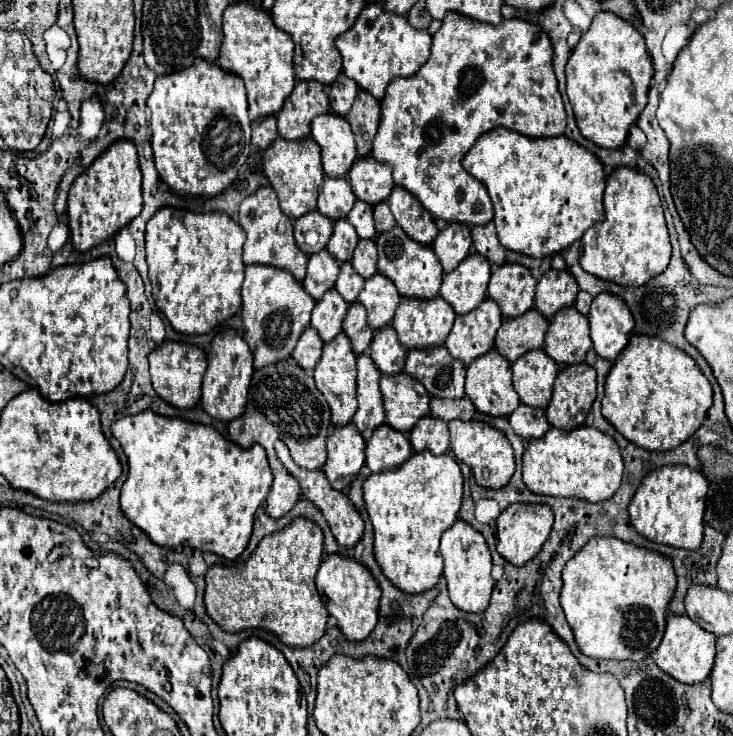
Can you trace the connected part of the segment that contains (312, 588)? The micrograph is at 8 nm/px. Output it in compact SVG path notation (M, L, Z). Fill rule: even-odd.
M298 518L284 530L264 536L250 558L233 570L230 566L214 564L204 576L208 616L226 632L264 628L274 632L288 646L310 646L324 634L328 620L324 600L314 584L318 564L324 556L322 542L320 526L308 518Z

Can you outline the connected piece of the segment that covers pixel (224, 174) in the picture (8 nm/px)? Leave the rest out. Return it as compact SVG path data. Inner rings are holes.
M198 58L184 70L158 76L148 108L156 170L174 192L216 196L236 180L250 152L246 86L240 76Z

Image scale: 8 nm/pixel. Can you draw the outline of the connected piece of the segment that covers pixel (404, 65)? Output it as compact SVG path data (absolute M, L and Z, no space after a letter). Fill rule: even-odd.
M370 2L364 6L354 26L336 38L336 46L344 58L342 70L346 76L352 76L362 90L380 100L392 78L412 76L428 62L432 52L432 36L426 30L410 26L404 16L392 16L392 12L386 12L382 4Z

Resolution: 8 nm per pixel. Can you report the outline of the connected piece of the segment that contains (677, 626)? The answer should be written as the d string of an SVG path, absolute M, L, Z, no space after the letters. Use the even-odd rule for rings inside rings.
M668 614L664 638L662 638L660 646L654 650L652 658L662 672L670 674L672 678L676 678L682 684L704 682L710 676L710 670L714 666L716 636L712 632L700 628L700 624L696 624L694 620L688 620L686 614L682 614L682 616Z

